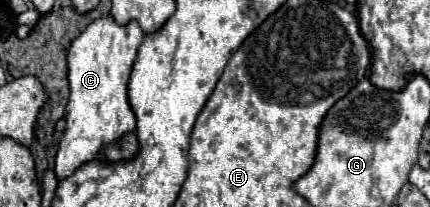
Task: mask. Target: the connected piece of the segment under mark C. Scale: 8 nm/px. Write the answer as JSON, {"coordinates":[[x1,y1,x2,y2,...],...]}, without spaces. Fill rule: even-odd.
{"coordinates":[[106,16,92,22,72,42,68,52,70,100,66,104,66,130,54,166,58,180,68,178,82,164,106,160,102,148,136,130,136,116,128,102,128,78,142,40,144,32,136,22,118,26,112,16]]}

